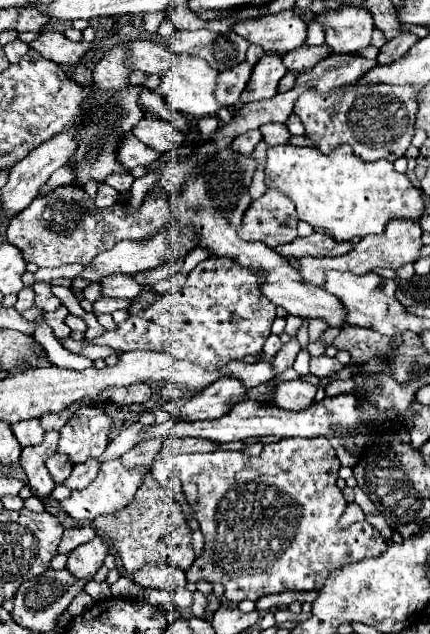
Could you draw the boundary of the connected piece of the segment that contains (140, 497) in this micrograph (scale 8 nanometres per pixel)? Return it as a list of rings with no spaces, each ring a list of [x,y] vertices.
[[[150,472],[144,476],[134,501],[122,513],[96,517],[92,525],[96,533],[102,535],[116,549],[116,555],[120,557],[120,569],[126,575],[136,573],[148,563],[172,565],[182,571],[188,571],[196,559],[192,551],[192,531],[180,505],[162,489],[162,485]]]

